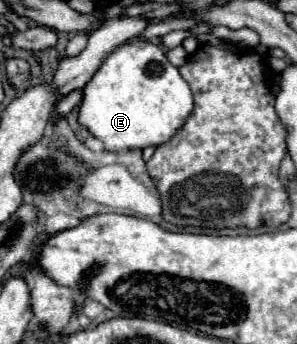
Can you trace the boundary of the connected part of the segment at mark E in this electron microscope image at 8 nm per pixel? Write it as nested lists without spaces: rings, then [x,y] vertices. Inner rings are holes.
[[[134,39],[132,43],[124,43],[124,47],[118,47],[118,49],[104,61],[104,67],[100,67],[100,71],[84,85],[84,99],[82,99],[82,105],[80,105],[80,117],[78,117],[78,121],[80,121],[96,139],[100,139],[108,151],[144,149],[144,147],[150,147],[150,145],[158,147],[158,145],[166,143],[168,139],[172,139],[172,135],[176,135],[176,131],[184,125],[184,121],[186,121],[188,115],[192,113],[192,107],[194,107],[194,103],[192,103],[192,91],[190,91],[188,83],[182,79],[178,67],[174,67],[174,65],[166,59],[166,53],[164,53],[158,45],[154,45],[154,43],[146,41],[146,39]]]

